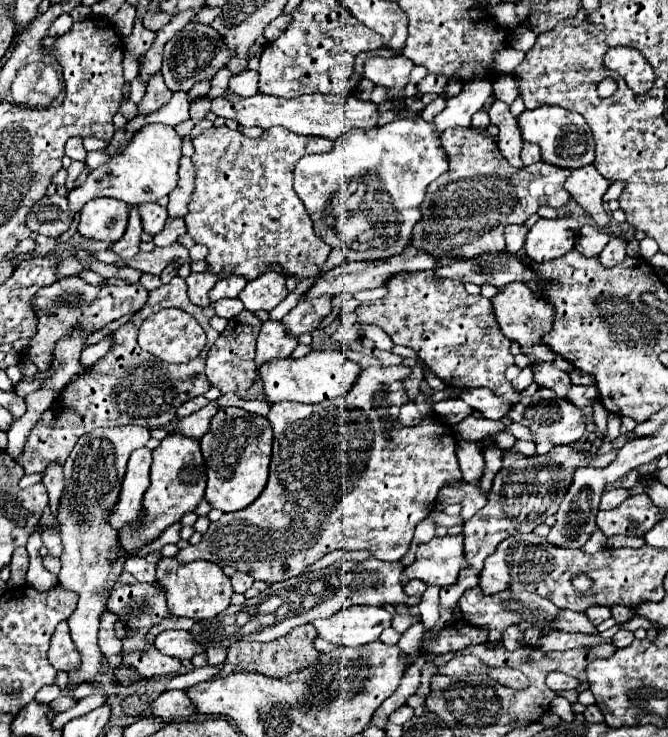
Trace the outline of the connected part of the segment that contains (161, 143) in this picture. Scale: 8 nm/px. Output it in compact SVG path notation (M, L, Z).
M166 124L144 126L122 154L112 156L106 164L92 170L86 182L68 194L72 216L78 210L82 210L88 198L96 198L96 196L112 196L124 200L126 204L158 202L160 198L168 196L178 184L178 166L182 158L180 148L182 148L182 138L176 134L172 126Z

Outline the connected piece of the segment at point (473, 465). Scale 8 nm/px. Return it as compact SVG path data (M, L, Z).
M460 440L456 446L456 454L458 454L458 462L460 462L460 470L462 470L462 478L468 484L476 484L482 474L484 474L484 456L480 452L480 446L474 442L466 442Z

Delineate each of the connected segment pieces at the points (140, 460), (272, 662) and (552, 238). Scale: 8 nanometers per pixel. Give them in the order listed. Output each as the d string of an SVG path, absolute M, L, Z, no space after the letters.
M138 448L132 452L128 460L128 470L122 482L120 500L112 512L112 526L120 530L124 524L136 524L142 512L142 496L150 484L150 462L152 462L152 450Z
M304 624L304 626L296 626L294 630L290 630L290 634L272 640L268 644L260 644L260 642L234 642L228 648L228 656L226 656L226 664L222 674L230 674L230 672L260 672L260 674L268 674L268 676L288 676L294 670L300 670L312 662L316 662L318 652L312 646L312 640L316 638L316 630L312 624Z
M562 216L554 220L540 218L528 232L524 252L534 262L548 262L552 258L560 258L568 250L574 248L580 222L572 216Z

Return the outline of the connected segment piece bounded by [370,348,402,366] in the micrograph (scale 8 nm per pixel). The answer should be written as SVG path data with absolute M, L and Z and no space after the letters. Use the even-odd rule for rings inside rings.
M374 348L374 350L370 350L370 356L374 356L374 358L378 358L382 364L402 364L402 358L400 356L396 356L396 354L392 354L392 352L382 352L382 350L378 350L378 348Z

